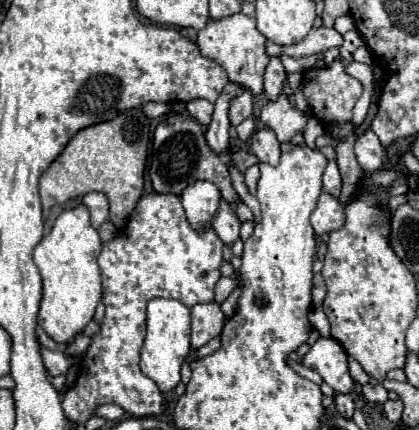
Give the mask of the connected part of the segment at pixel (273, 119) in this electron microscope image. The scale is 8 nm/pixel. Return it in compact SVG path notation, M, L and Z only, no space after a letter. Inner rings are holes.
M279 96L275 102L267 102L261 110L261 122L277 134L279 142L289 142L295 132L303 132L309 116L291 106L287 96Z

